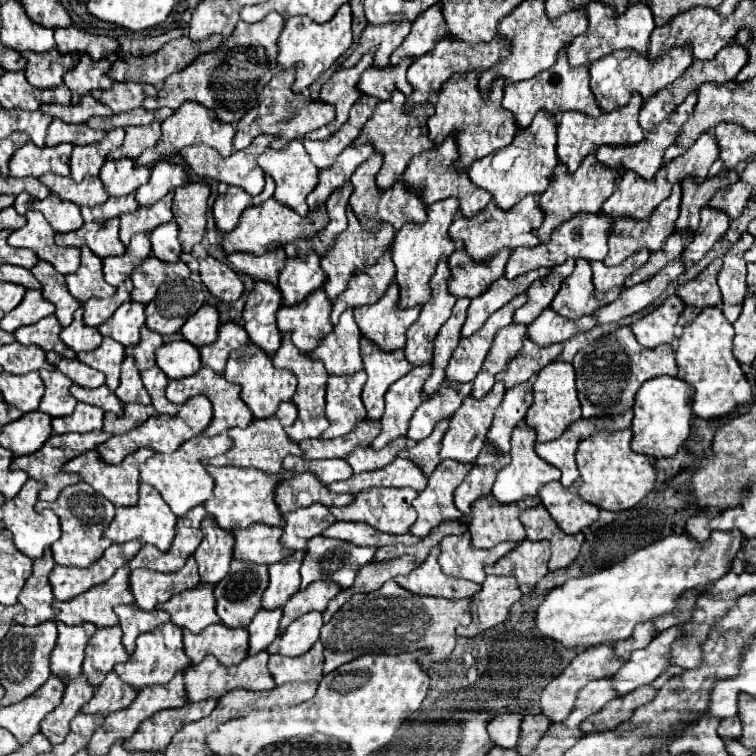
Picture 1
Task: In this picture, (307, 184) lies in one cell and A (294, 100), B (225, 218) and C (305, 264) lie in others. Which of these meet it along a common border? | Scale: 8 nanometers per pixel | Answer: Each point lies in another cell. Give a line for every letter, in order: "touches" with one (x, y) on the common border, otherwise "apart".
A: touches (287, 144)
B: touches (274, 183)
C: apart

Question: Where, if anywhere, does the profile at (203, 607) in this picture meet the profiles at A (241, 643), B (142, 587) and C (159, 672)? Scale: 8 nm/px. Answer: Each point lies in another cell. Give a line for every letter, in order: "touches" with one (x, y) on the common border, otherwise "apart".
A: touches (201, 630)
B: touches (178, 594)
C: touches (176, 624)

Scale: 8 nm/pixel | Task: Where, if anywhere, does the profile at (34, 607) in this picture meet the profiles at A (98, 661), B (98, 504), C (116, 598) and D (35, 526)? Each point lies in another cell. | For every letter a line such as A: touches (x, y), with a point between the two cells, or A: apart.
A: apart
B: touches (52, 555)
C: touches (52, 609)
D: touches (43, 553)

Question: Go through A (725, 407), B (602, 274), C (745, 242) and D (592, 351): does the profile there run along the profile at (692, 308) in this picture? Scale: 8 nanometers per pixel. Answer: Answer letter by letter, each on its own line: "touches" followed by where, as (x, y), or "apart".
A: touches (699, 313)
B: apart
C: touches (717, 283)
D: apart

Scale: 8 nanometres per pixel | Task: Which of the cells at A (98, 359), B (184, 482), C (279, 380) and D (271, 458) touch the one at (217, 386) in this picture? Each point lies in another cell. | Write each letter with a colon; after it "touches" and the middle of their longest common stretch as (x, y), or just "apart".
A: apart
B: touches (213, 436)
C: touches (240, 394)
D: touches (240, 426)

